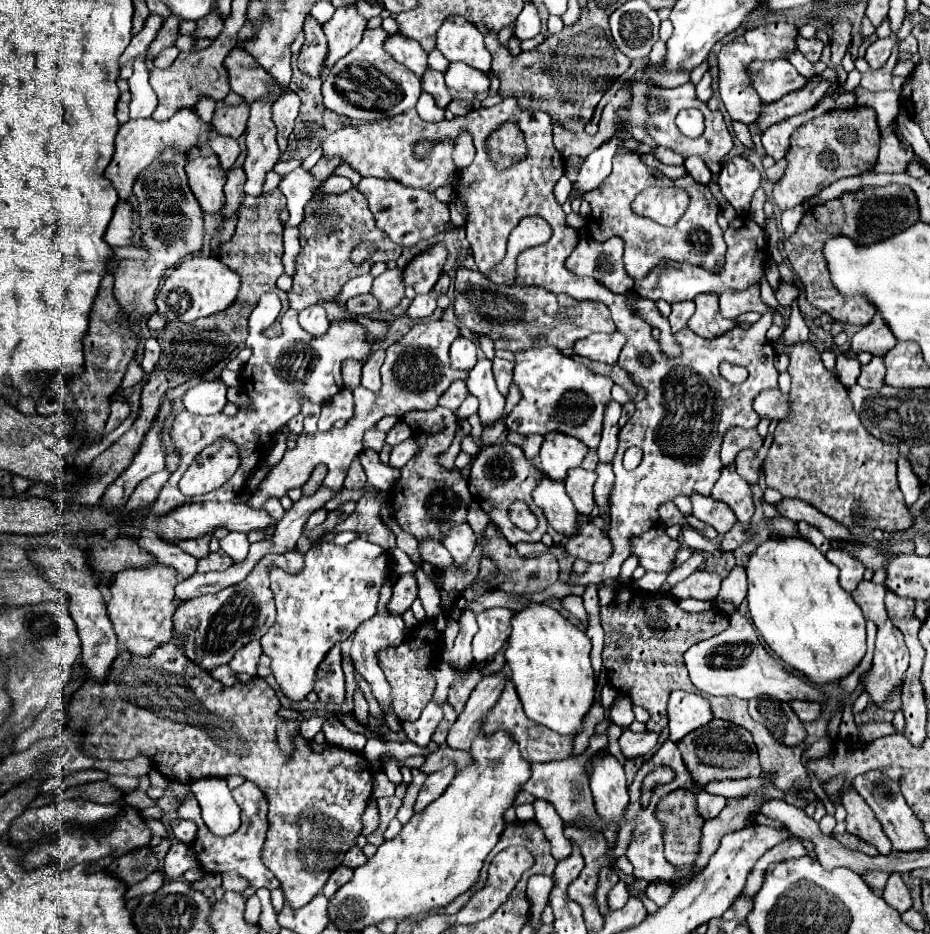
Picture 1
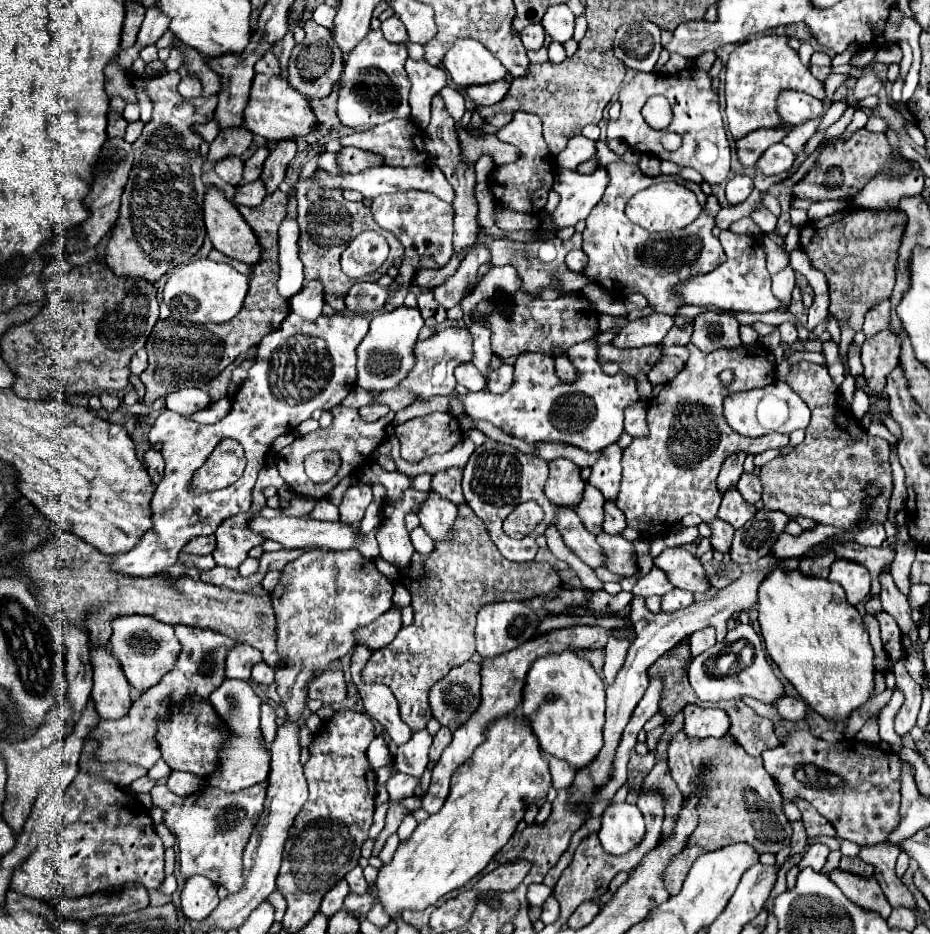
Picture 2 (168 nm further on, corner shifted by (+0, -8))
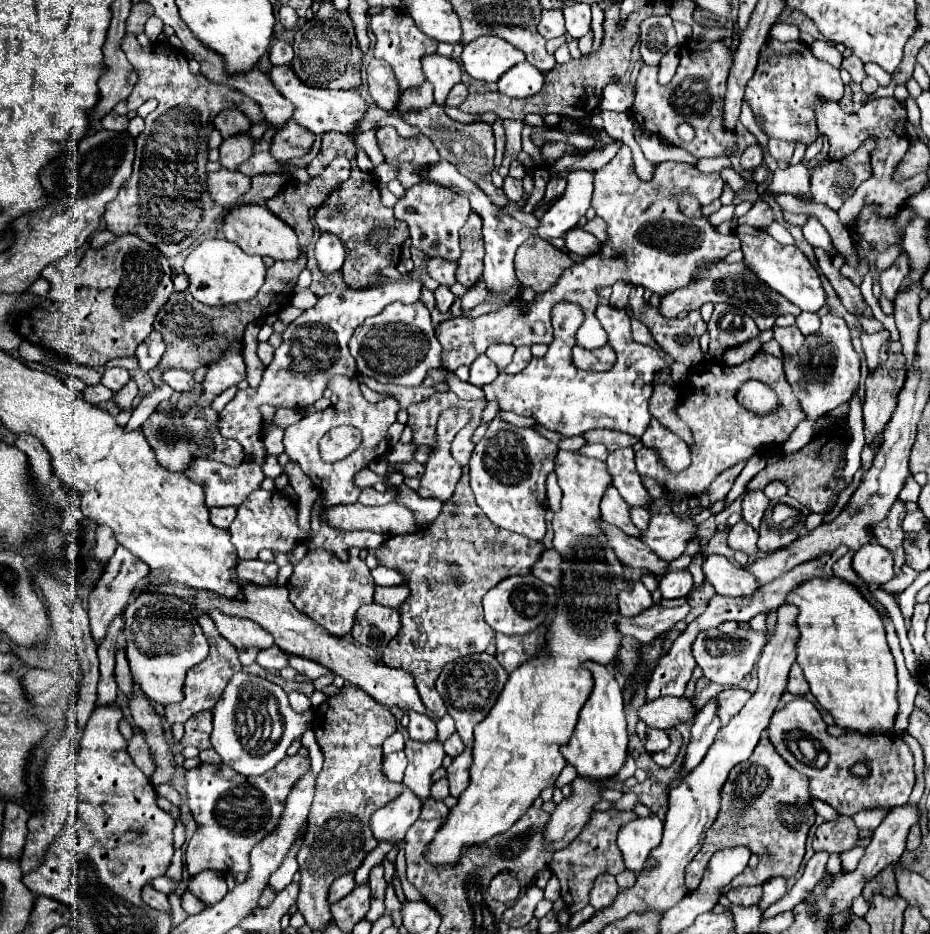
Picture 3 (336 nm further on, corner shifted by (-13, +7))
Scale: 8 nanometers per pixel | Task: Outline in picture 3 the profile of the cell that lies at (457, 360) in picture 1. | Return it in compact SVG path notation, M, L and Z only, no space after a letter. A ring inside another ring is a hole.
M483 354L483 356L479 356L479 358L471 364L471 376L469 376L467 382L481 388L481 386L493 382L493 380L497 378L497 374L499 374L497 366Z

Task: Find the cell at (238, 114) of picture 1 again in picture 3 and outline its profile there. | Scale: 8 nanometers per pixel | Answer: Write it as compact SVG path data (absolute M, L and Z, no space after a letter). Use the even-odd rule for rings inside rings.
M247 134L225 138L219 148L219 164L225 170L237 170L253 154L253 140Z

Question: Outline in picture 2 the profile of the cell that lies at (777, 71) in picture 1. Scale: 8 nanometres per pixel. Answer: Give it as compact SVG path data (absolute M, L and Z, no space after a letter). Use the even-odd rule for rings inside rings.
M780 91L780 97L776 97L776 111L786 123L802 125L804 121L822 115L822 103L804 91Z

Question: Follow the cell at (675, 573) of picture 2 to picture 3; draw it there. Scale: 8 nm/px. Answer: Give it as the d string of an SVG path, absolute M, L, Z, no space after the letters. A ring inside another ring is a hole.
M709 556L703 562L703 572L715 592L721 596L753 596L753 592L759 588L755 576L749 576L749 572L731 564L723 556Z

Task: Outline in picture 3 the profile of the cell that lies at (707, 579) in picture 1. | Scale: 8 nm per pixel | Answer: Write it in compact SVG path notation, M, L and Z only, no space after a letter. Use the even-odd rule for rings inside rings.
M685 570L667 572L661 578L661 582L659 582L659 590L661 590L663 598L681 598L681 596L687 596L691 586L693 586L693 578Z

